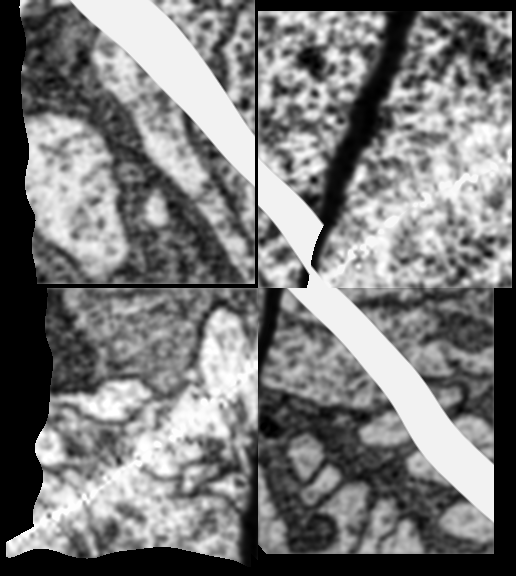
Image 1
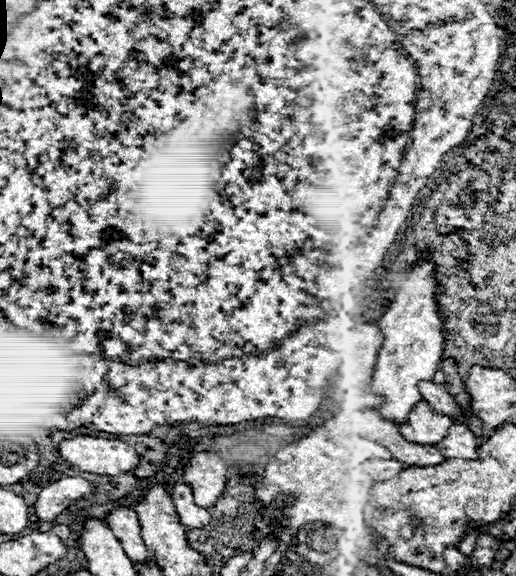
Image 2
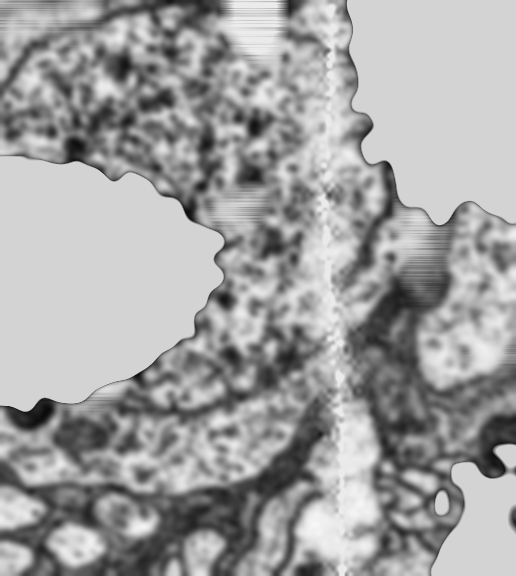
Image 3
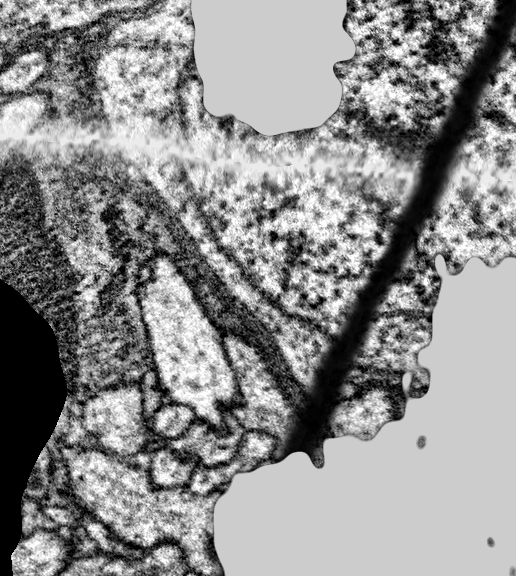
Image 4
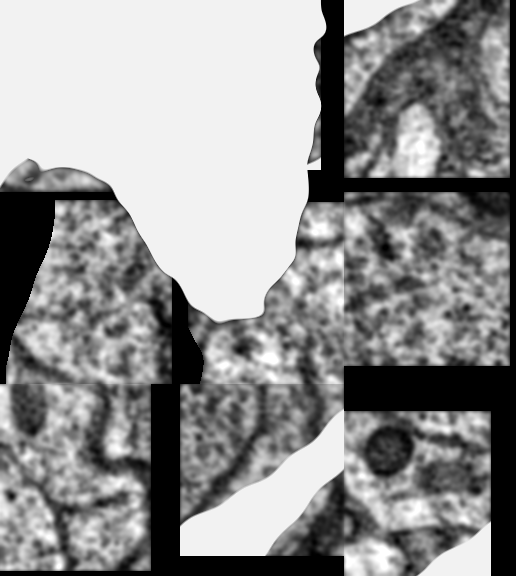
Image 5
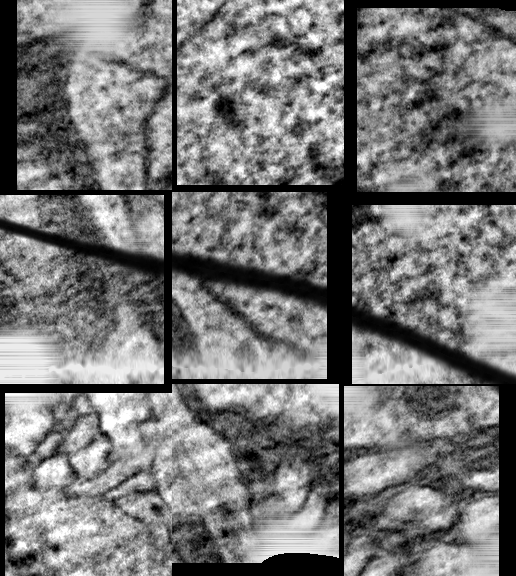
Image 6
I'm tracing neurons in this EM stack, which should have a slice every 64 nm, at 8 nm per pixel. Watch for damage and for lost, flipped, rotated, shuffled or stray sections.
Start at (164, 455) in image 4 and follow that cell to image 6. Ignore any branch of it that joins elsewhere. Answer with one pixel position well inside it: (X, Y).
(54, 472)

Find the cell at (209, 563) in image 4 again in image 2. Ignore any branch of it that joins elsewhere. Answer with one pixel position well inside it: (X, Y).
(444, 502)

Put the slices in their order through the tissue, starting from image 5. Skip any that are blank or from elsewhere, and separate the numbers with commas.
5, 3, 1, 6, 2, 4

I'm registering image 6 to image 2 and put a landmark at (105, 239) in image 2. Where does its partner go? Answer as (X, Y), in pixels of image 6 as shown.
(437, 296)

